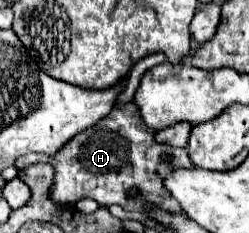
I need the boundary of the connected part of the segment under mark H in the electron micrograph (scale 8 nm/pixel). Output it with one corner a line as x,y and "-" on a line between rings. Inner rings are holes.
134,103
114,105
114,109
94,127
90,127
90,131
74,135
74,139
70,139
70,143
66,143
66,147
62,147
58,155
44,157
44,161
48,161
56,171
50,197
62,205
74,205
76,201
90,197
100,205
108,207
116,203
126,211
140,211
142,205
150,201
160,205
162,209
180,211
174,197
162,187
162,179
174,167
192,167
192,161
186,149
174,149
156,143
154,133
156,131
146,127
-
162,155
168,155
170,161
166,163
-
134,187
138,195
128,197

